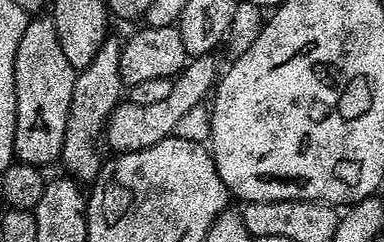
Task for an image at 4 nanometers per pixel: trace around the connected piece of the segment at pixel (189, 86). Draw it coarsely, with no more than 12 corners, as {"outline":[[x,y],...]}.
{"outline":[[215,56],[194,57],[153,106],[120,102],[105,144],[145,150],[174,133],[217,83]]}

